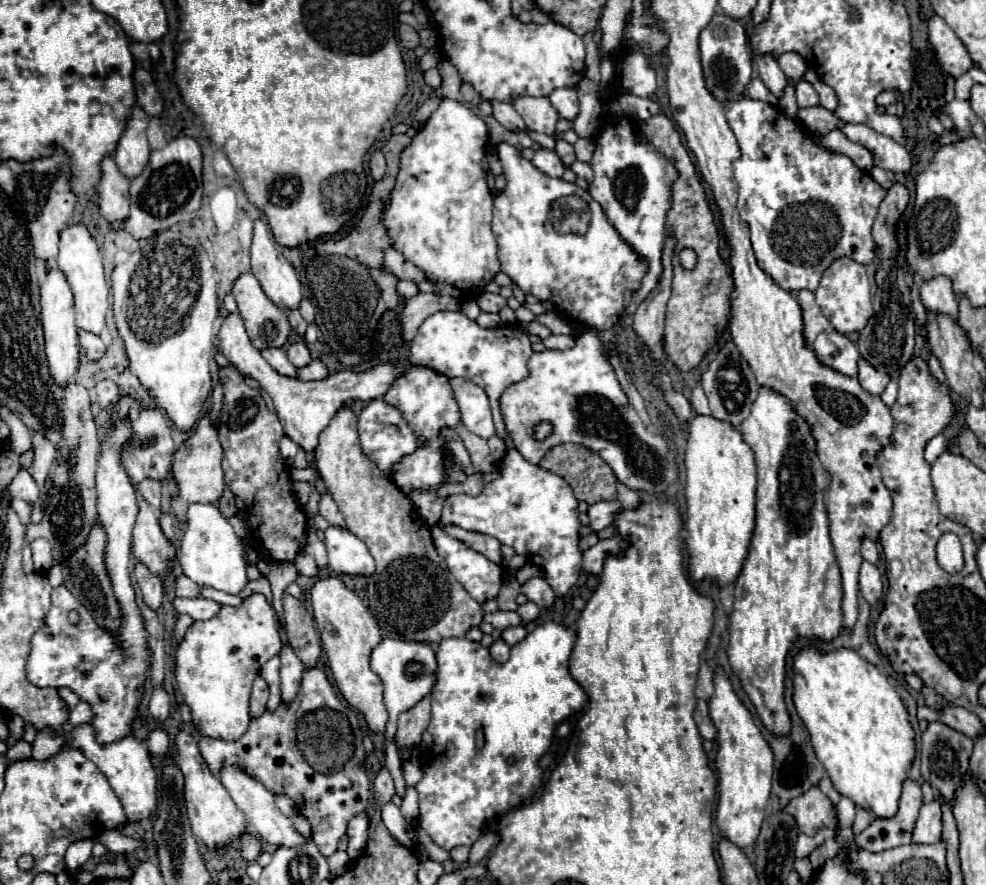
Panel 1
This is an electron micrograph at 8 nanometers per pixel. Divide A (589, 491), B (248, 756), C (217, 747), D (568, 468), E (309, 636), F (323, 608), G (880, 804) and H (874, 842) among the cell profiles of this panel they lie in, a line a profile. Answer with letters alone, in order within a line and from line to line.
A D
B C
E
F
G
H

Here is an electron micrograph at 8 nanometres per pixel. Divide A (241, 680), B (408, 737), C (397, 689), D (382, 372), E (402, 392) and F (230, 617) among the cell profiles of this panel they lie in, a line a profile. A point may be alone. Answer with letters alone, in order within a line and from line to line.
A F
B
C
D
E

